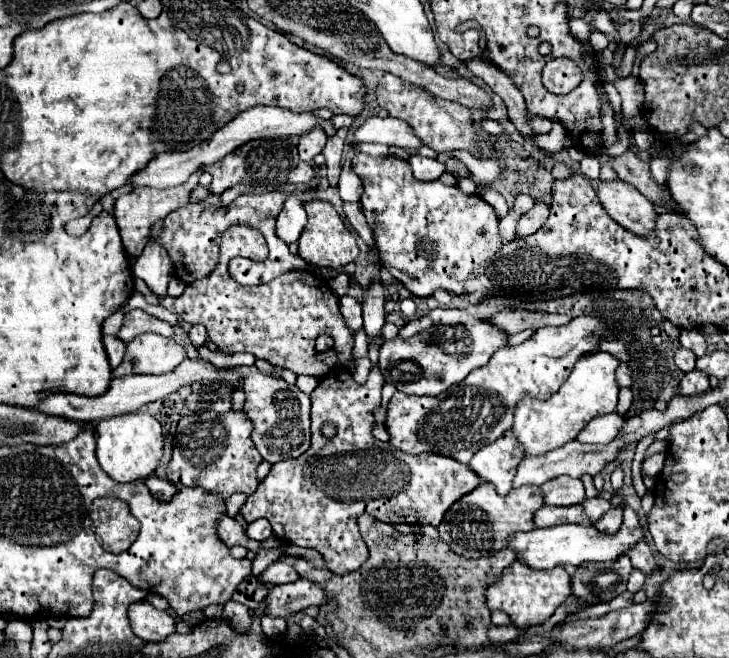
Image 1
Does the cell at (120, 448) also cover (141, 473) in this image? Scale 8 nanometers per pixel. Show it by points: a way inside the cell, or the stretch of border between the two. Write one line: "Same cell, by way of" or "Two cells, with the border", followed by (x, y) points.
Same cell, by way of (138, 471)

